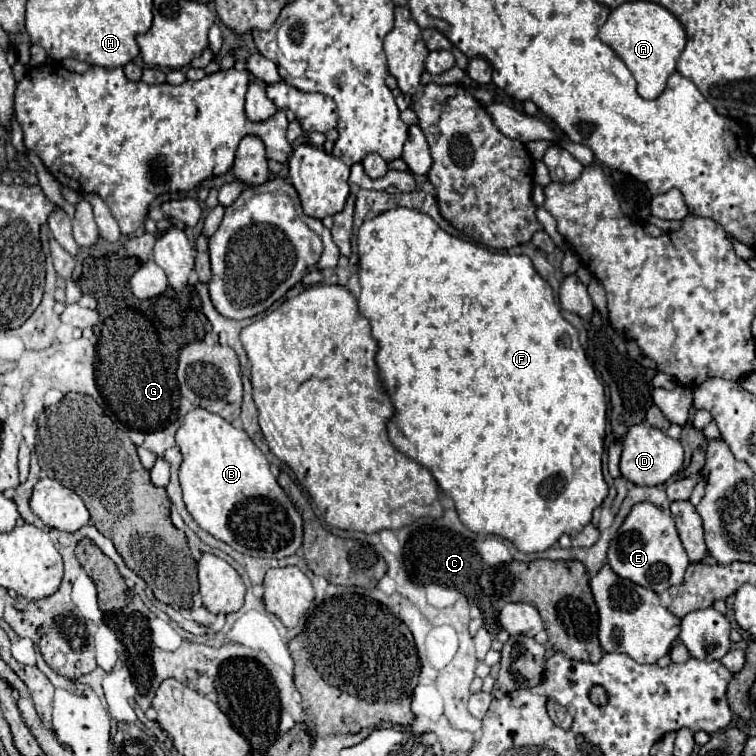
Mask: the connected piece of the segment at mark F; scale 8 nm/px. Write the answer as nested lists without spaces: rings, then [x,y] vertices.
[[[392,208],[388,212],[382,212],[378,216],[374,216],[372,220],[364,220],[364,224],[360,226],[358,230],[358,256],[360,256],[360,286],[362,286],[362,292],[358,296],[358,306],[360,306],[360,314],[366,316],[370,320],[370,326],[372,326],[372,336],[378,340],[378,354],[376,354],[376,362],[378,362],[378,368],[380,368],[380,376],[382,376],[382,382],[384,382],[384,388],[388,390],[388,394],[392,396],[392,404],[396,408],[396,414],[394,418],[388,422],[388,436],[390,436],[390,442],[396,446],[398,452],[402,452],[404,456],[412,458],[414,462],[426,466],[432,476],[436,478],[438,486],[442,488],[442,492],[446,492],[454,504],[456,504],[456,512],[462,520],[462,524],[466,528],[470,528],[472,532],[480,534],[480,536],[502,536],[506,540],[510,540],[520,552],[540,552],[540,550],[548,550],[552,544],[556,544],[556,540],[562,536],[562,534],[570,534],[570,536],[576,536],[592,518],[592,510],[598,508],[604,498],[608,496],[608,484],[604,482],[602,473],[602,455],[605,452],[604,439],[606,430],[606,396],[604,396],[604,386],[600,384],[600,380],[596,378],[596,372],[592,368],[592,364],[588,362],[586,354],[584,354],[584,348],[580,346],[578,348],[578,330],[566,322],[554,302],[554,296],[552,296],[552,288],[548,286],[548,282],[544,278],[540,278],[540,274],[534,270],[532,266],[532,260],[528,256],[510,256],[507,252],[492,251],[484,246],[478,246],[474,242],[468,240],[462,240],[462,238],[454,238],[450,236],[448,232],[440,230],[440,226],[426,214],[418,212],[418,210],[410,210],[410,208]]]

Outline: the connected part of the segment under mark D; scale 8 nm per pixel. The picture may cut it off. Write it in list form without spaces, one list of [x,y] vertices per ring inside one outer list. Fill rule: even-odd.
[[[636,424],[628,430],[622,440],[622,458],[620,458],[620,472],[626,480],[640,484],[640,486],[660,486],[670,480],[684,464],[684,450],[678,440],[666,436],[662,430],[646,424]]]

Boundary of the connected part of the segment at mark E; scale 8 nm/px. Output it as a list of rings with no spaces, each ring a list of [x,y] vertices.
[[[640,502],[630,510],[614,534],[608,548],[608,564],[620,578],[662,594],[670,586],[684,580],[684,572],[690,562],[678,538],[672,516],[650,502]]]

